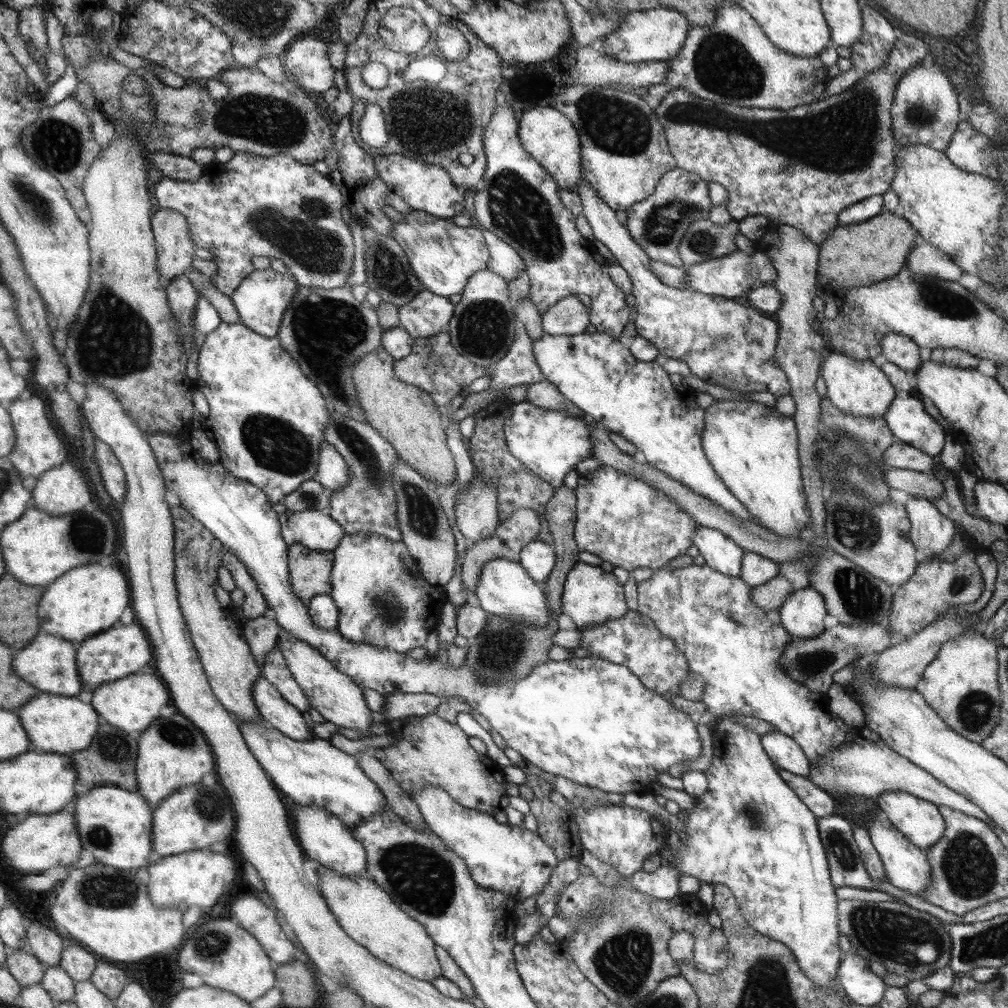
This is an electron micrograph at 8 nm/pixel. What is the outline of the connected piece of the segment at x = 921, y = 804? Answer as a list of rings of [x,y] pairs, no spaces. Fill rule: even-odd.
[[[900,791],[883,792],[874,799],[877,809],[918,848],[934,846],[944,836],[946,821],[938,805]]]

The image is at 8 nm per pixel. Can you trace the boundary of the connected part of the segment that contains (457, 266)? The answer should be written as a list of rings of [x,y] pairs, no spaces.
[[[413,209],[404,213],[401,221],[394,221],[391,237],[400,243],[411,269],[425,289],[441,297],[462,294],[468,278],[490,264],[490,247],[485,242],[482,229],[463,227],[424,211]]]

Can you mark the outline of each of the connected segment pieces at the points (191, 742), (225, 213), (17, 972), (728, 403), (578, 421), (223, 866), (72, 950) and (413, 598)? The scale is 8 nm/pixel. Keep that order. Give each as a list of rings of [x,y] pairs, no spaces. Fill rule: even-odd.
[[[170,714],[168,718],[161,715],[155,718],[156,722],[140,736],[140,750],[135,762],[135,770],[138,777],[138,791],[147,799],[154,810],[166,797],[170,797],[180,787],[188,784],[198,785],[204,774],[214,771],[214,753],[211,745],[207,742],[203,731],[195,725],[191,719],[180,714]]]
[[[234,153],[230,161],[226,163],[218,163],[214,160],[204,167],[202,177],[194,182],[177,181],[176,179],[162,177],[156,184],[155,198],[157,205],[162,209],[169,208],[180,211],[188,221],[191,237],[195,241],[195,246],[205,248],[212,254],[216,263],[216,274],[211,276],[214,286],[221,291],[222,294],[231,297],[235,290],[239,288],[243,280],[255,269],[252,265],[254,256],[266,256],[266,258],[278,258],[284,262],[287,270],[294,274],[296,281],[300,287],[320,287],[323,289],[335,289],[344,287],[350,270],[352,270],[352,252],[354,252],[354,244],[352,244],[352,234],[350,228],[342,222],[340,216],[340,208],[342,208],[342,196],[340,196],[340,188],[334,180],[320,171],[317,171],[313,165],[300,162],[289,154],[275,154],[274,157],[261,157],[260,155],[248,153]]]
[[[13,949],[8,951],[4,966],[20,983],[21,987],[41,984],[46,967],[33,954]]]
[[[748,399],[715,401],[705,410],[705,427],[701,434],[706,458],[728,490],[746,507],[755,522],[769,532],[792,537],[811,524],[811,514],[803,487],[799,461],[797,428],[792,417],[780,414],[775,407]]]
[[[522,401],[515,403],[506,420],[506,441],[509,450],[524,466],[556,489],[564,483],[564,476],[576,469],[576,464],[592,457],[594,443],[591,428],[582,417],[568,411],[552,410]]]
[[[208,849],[162,857],[156,864],[148,865],[148,872],[146,885],[156,907],[186,911],[190,906],[200,906],[202,912],[210,912],[224,892],[224,886],[236,878],[238,870],[230,856]]]
[[[72,942],[66,950],[62,951],[60,968],[63,968],[72,980],[91,980],[92,973],[96,968],[98,956],[92,954],[79,943]]]
[[[374,533],[346,534],[334,556],[330,596],[342,612],[339,633],[350,642],[368,642],[400,653],[423,647],[428,632],[436,630],[446,592],[438,585],[426,586],[424,578],[416,578],[417,563],[407,544]]]

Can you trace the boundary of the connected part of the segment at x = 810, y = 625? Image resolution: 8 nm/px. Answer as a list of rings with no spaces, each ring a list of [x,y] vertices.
[[[808,586],[794,590],[784,599],[778,610],[781,625],[795,639],[813,639],[821,635],[827,610],[824,597],[817,590]]]

